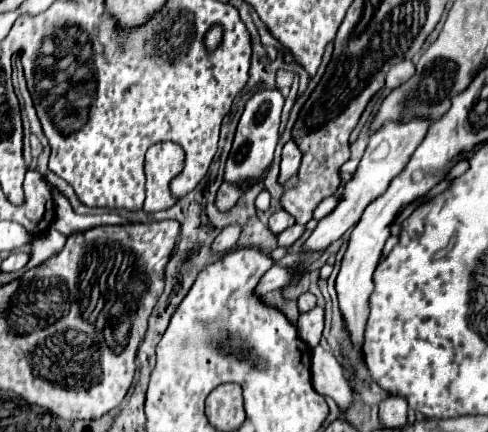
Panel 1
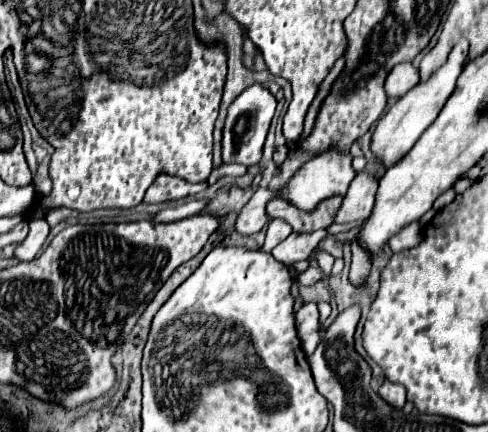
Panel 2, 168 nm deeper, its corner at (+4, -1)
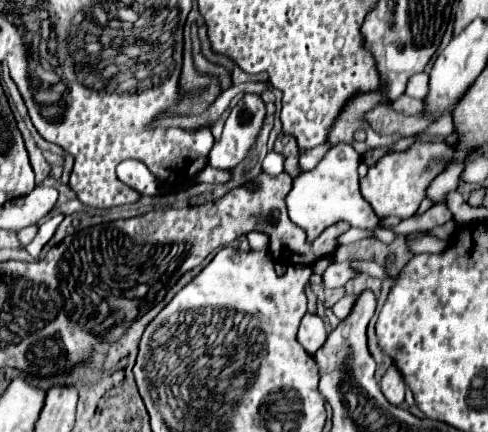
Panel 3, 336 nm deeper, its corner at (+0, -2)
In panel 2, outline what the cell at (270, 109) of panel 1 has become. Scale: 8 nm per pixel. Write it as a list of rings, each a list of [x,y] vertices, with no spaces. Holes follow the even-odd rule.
[[[252,85],[244,89],[234,103],[228,107],[226,123],[222,129],[222,161],[224,163],[242,163],[242,165],[258,165],[262,157],[262,145],[266,141],[266,133],[270,121],[276,111],[274,95],[262,85]]]

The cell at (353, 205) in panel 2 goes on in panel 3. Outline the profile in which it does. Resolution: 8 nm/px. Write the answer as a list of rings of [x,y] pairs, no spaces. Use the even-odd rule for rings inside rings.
[[[422,140],[400,154],[386,154],[374,166],[370,166],[368,174],[360,180],[362,196],[370,196],[370,206],[378,218],[398,216],[400,220],[406,220],[424,200],[428,184],[444,170],[444,158],[448,160],[450,156],[452,148],[448,144],[432,144]]]

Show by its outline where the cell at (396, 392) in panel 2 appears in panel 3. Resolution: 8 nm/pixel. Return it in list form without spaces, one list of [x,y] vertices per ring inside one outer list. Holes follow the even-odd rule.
[[[392,366],[388,368],[388,372],[384,374],[382,382],[380,382],[380,388],[382,388],[382,394],[388,398],[390,404],[398,406],[404,402],[404,392],[406,392],[406,386],[404,386],[404,380],[402,380],[402,374]]]

